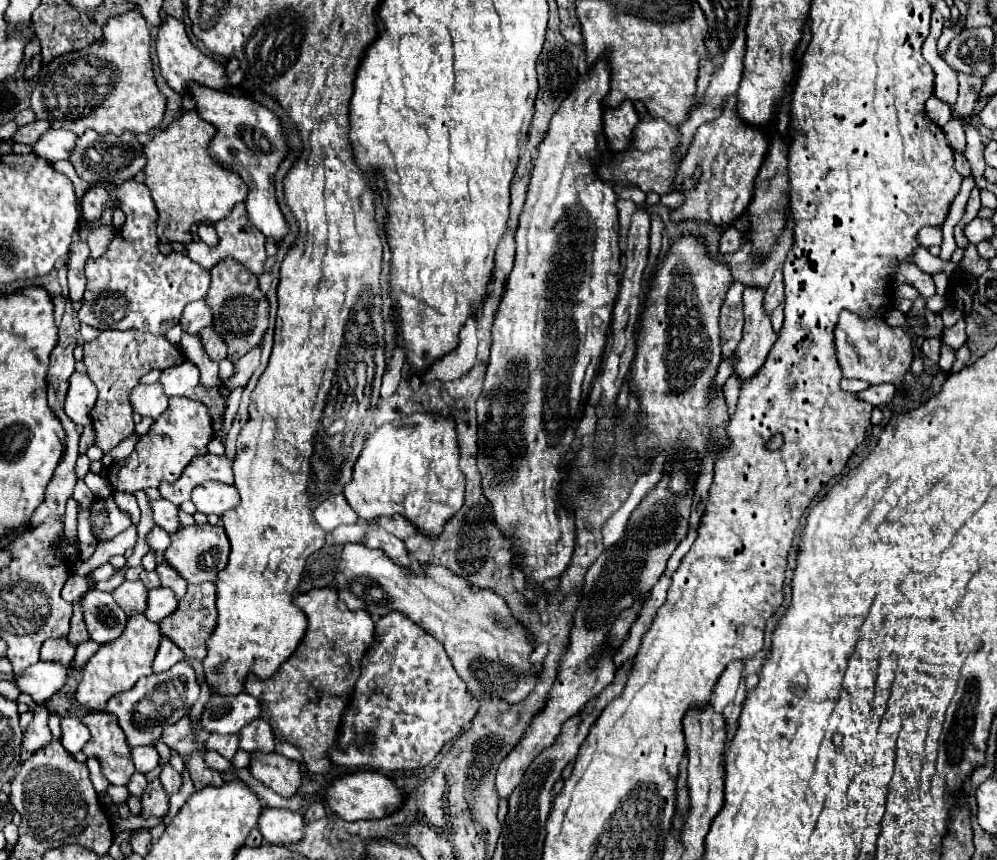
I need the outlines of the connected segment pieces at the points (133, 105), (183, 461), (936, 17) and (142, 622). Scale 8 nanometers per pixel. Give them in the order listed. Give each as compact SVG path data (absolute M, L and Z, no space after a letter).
M138 10L110 18L104 28L102 40L94 42L94 46L88 46L84 50L62 54L62 58L56 58L52 62L52 66L46 66L38 72L34 84L36 86L30 102L32 110L36 112L36 120L46 120L52 124L52 128L66 128L78 136L82 136L86 130L118 136L124 130L130 130L134 134L146 134L158 128L166 112L166 96L156 86L154 64L150 58L150 26Z
M170 398L168 410L156 420L156 426L140 438L136 450L116 466L108 468L108 480L114 492L138 492L158 488L160 482L176 482L184 468L198 454L208 454L208 442L214 438L212 416L202 402L190 398Z
M932 12L932 26L930 26L930 34L922 46L922 54L926 58L926 62L932 66L936 80L934 80L934 94L948 102L950 106L954 106L956 102L956 90L958 90L958 82L956 82L956 72L938 56L936 52L936 42L942 34L944 28L944 18L938 12Z
M132 614L128 618L126 630L114 642L102 644L98 654L94 654L86 662L86 666L82 670L82 678L80 678L78 688L76 688L76 700L86 710L92 710L92 712L104 710L106 702L114 694L130 690L142 676L152 672L152 662L154 662L154 656L158 652L160 640L162 640L162 632L160 632L158 624L150 622L144 614Z

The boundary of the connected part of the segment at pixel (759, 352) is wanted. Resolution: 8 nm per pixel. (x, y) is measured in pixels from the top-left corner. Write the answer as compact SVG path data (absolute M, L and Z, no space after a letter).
M744 290L744 338L734 350L734 374L740 382L750 380L766 362L766 356L776 342L776 334L770 324L770 316L762 308L764 290Z

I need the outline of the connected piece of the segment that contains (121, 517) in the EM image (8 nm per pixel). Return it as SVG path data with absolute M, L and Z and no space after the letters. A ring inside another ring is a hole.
M108 498L108 500L96 500L94 506L92 506L92 510L94 510L94 512L96 512L96 510L106 510L106 512L108 512L108 518L110 518L108 524L104 526L102 534L100 534L100 540L102 540L102 542L112 540L116 534L124 532L124 530L130 526L130 516L124 514L124 512L114 504L112 498Z

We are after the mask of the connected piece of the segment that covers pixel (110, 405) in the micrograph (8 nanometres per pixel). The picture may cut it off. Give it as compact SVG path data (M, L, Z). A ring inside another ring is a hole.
M126 330L126 332L100 332L100 336L92 342L84 344L84 364L90 372L92 382L98 386L98 400L92 408L92 426L96 432L94 444L108 452L118 446L126 436L134 432L132 420L132 404L130 404L130 390L140 384L140 376L148 374L150 370L178 366L184 356L178 346L172 346L166 336L146 334L142 330Z

